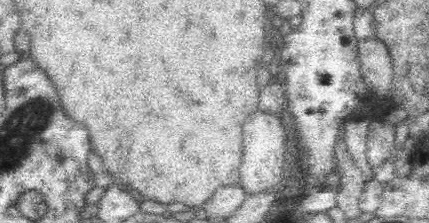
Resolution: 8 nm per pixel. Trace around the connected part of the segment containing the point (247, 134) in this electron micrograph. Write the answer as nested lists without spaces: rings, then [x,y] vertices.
[[[255,110],[247,120],[243,122],[243,162],[241,162],[241,182],[246,190],[257,190],[271,184],[277,184],[281,180],[281,166],[283,166],[283,154],[285,154],[285,138],[283,138],[283,126],[287,123],[284,115],[271,110]]]

